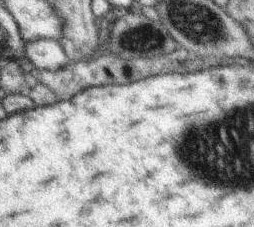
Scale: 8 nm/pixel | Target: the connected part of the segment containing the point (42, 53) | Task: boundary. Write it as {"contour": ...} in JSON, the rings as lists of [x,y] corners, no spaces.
{"contour":[[[35,39],[25,44],[25,57],[41,71],[63,71],[69,65],[68,56],[60,42],[54,39]]]}

